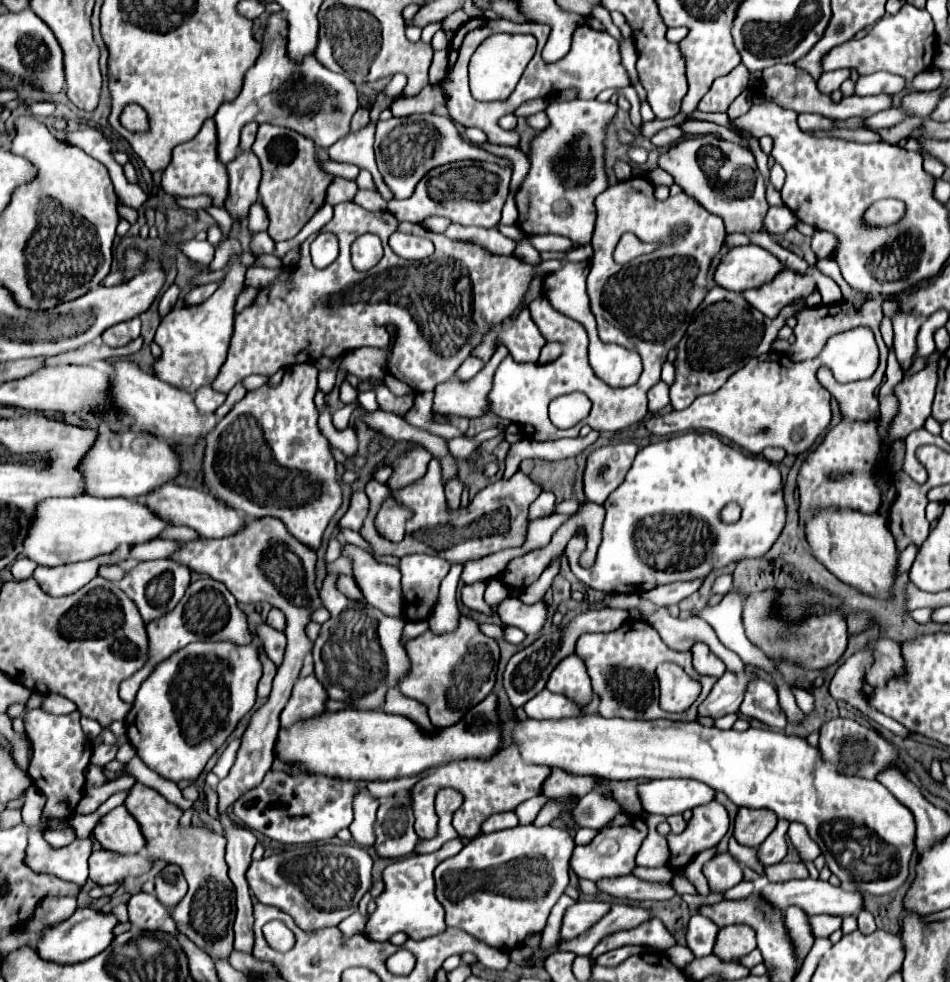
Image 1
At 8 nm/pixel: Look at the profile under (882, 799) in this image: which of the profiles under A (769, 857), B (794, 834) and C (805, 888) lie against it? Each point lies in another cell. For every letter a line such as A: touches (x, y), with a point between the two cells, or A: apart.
A: touches (784, 820)
B: touches (808, 834)
C: touches (850, 888)

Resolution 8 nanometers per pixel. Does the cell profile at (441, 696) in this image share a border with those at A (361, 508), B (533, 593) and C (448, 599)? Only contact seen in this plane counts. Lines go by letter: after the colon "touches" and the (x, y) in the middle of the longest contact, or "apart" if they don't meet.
A: apart
B: apart
C: touches (448, 631)

